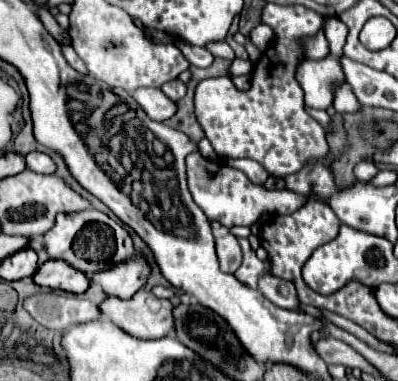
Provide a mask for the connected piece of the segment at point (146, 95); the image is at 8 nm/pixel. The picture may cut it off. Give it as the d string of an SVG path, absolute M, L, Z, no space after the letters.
M138 88L132 98L142 106L142 110L156 122L166 122L178 112L176 102L172 102L160 88Z

